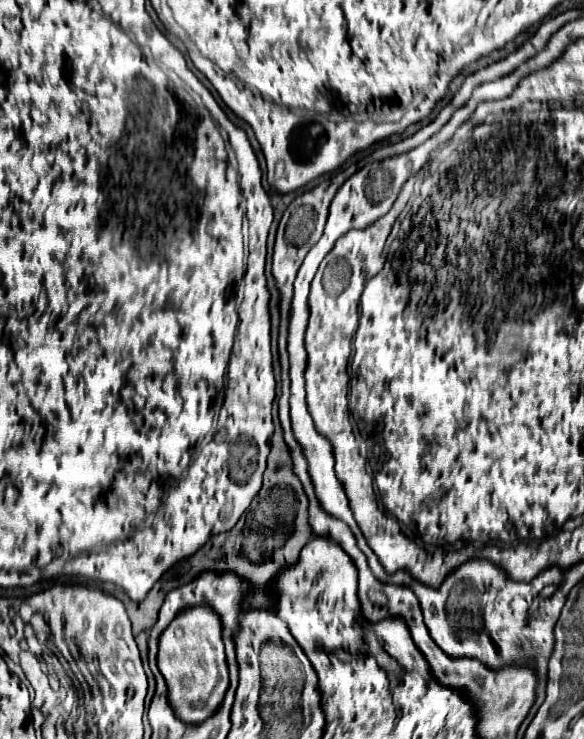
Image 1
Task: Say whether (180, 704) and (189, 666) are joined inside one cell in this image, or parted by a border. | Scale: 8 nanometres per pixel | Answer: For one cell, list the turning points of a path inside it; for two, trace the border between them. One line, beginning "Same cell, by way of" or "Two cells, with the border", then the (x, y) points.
Same cell, by way of (177, 683)

